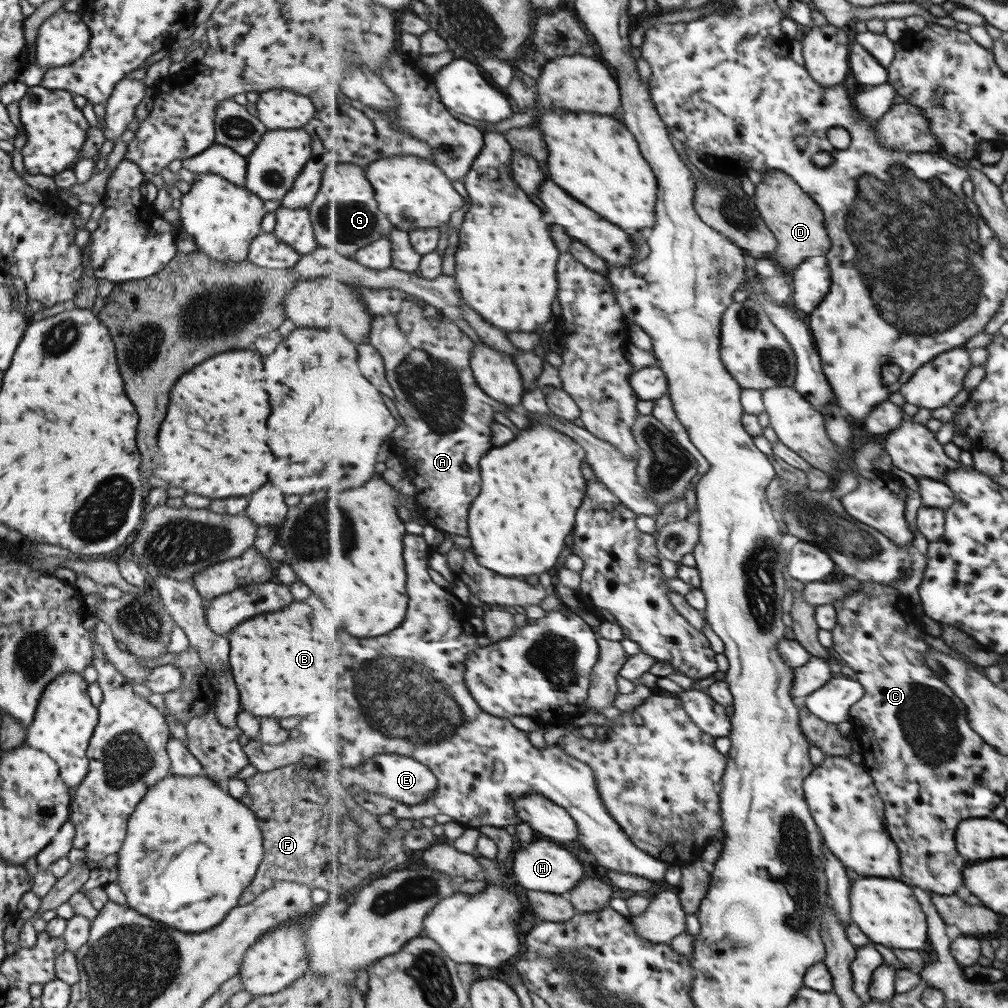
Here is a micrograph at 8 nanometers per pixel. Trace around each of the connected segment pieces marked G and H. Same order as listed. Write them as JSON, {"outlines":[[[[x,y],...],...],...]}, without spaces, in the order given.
{"outlines":[[[[350,163],[325,166],[319,189],[307,206],[317,246],[332,252],[339,250],[343,256],[352,258],[360,248],[389,237],[395,227],[377,204],[376,191],[368,180],[366,168]]],[[[539,836],[531,844],[528,844],[527,846],[523,846],[521,850],[519,850],[519,846],[522,845],[518,845],[517,849],[515,850],[515,854],[517,854],[517,856],[515,856],[515,864],[513,864],[513,868],[515,868],[515,874],[517,874],[517,880],[519,880],[519,882],[521,882],[521,884],[523,884],[525,888],[529,888],[529,890],[543,890],[543,892],[555,892],[555,894],[565,894],[565,892],[571,892],[571,890],[573,890],[573,888],[577,886],[577,882],[579,882],[579,880],[581,880],[581,878],[585,876],[585,870],[583,870],[583,864],[581,864],[581,862],[579,862],[579,860],[575,858],[575,854],[571,854],[569,850],[565,850],[565,848],[561,848],[561,846],[559,846],[559,844],[555,844],[555,842],[547,842],[547,840],[541,840],[541,838],[544,837]]]]}

